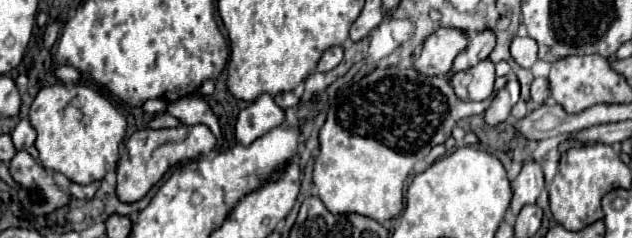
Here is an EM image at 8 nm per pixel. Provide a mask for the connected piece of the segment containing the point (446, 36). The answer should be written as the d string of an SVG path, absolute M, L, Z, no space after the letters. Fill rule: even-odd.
M437 28L423 44L415 68L427 76L443 76L451 70L453 60L467 48L467 36L457 28Z

